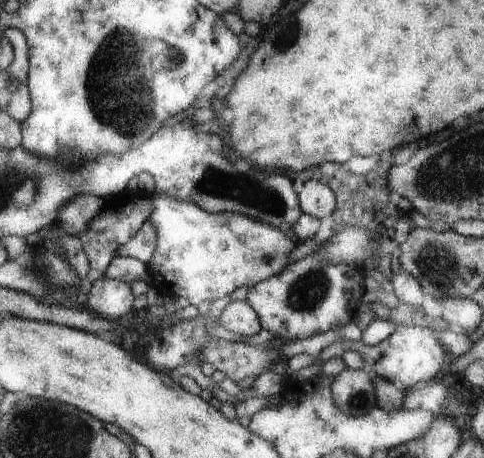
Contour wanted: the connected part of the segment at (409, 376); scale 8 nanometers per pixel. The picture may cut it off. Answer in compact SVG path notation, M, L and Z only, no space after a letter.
M415 326L395 328L390 335L373 346L363 344L356 335L350 341L338 338L323 348L311 365L319 367L320 373L324 362L332 357L340 357L347 350L357 351L361 355L366 371L383 380L396 382L404 390L437 379L444 357L444 349L438 342L436 332L423 326Z

